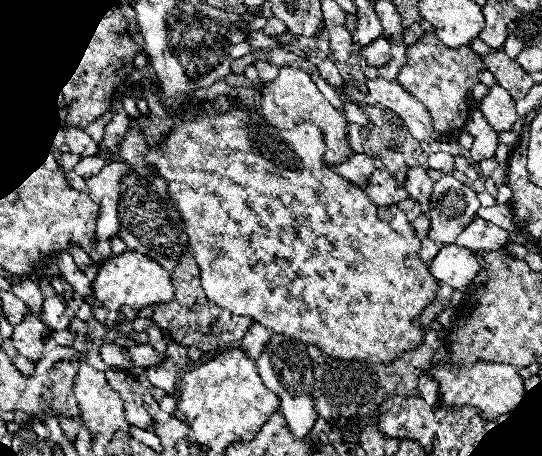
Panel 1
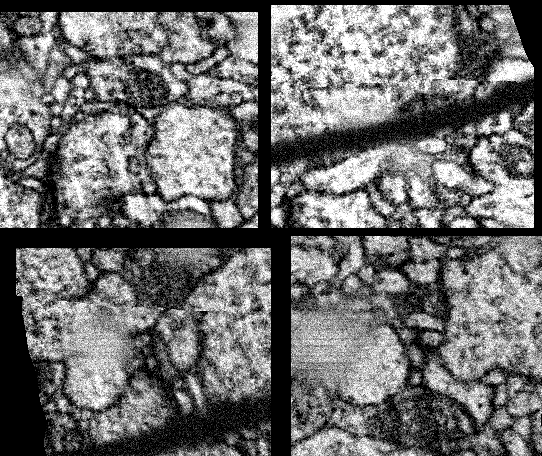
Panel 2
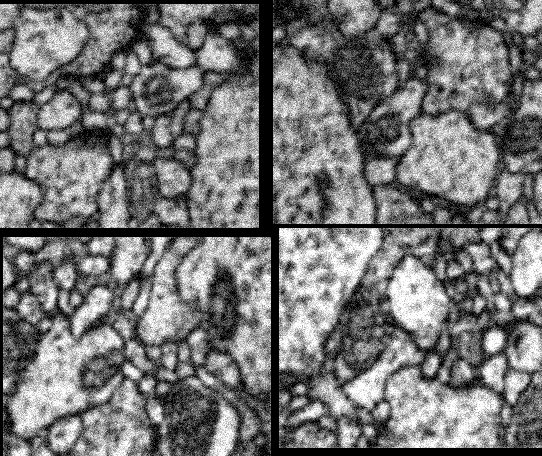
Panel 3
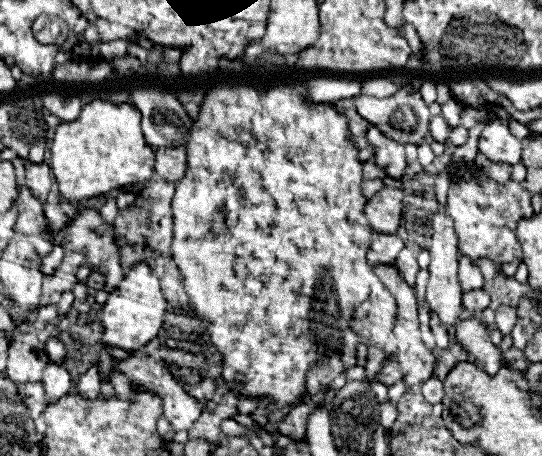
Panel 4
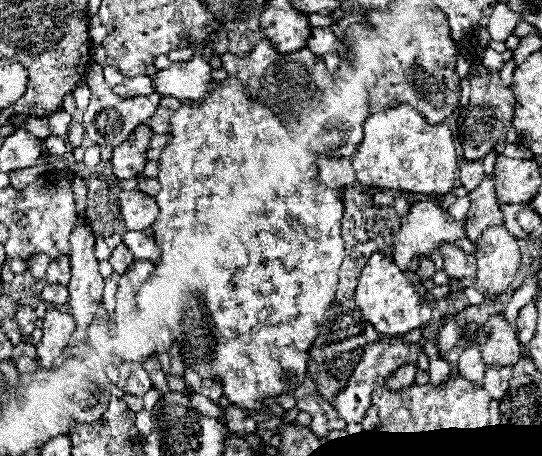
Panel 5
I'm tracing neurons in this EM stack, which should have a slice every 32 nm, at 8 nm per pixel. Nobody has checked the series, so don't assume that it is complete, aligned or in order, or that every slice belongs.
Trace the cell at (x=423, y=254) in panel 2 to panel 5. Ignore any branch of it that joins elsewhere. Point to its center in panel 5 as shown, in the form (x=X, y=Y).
(x=498, y=379)

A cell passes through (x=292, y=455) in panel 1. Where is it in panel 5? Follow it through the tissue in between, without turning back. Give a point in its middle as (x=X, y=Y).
(x=412, y=53)

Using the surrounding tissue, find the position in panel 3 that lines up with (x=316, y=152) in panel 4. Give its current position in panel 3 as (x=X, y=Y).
(x=242, y=128)

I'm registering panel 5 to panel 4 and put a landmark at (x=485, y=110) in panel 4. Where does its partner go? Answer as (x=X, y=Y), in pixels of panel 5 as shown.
(x=29, y=121)

